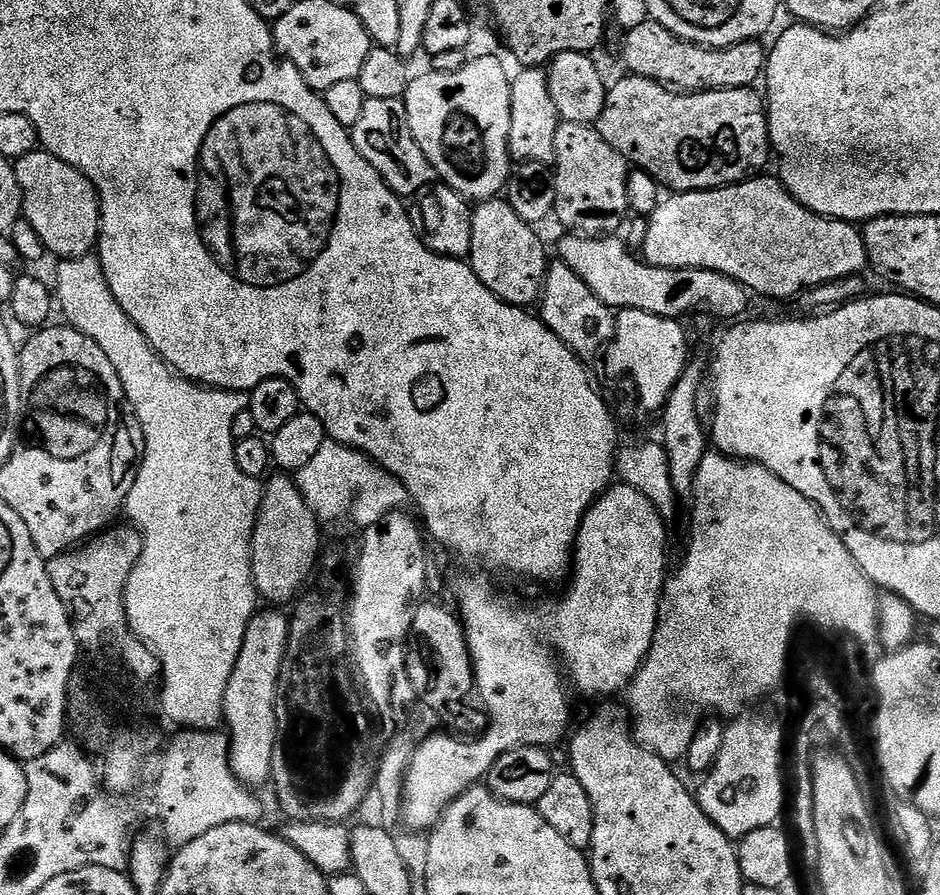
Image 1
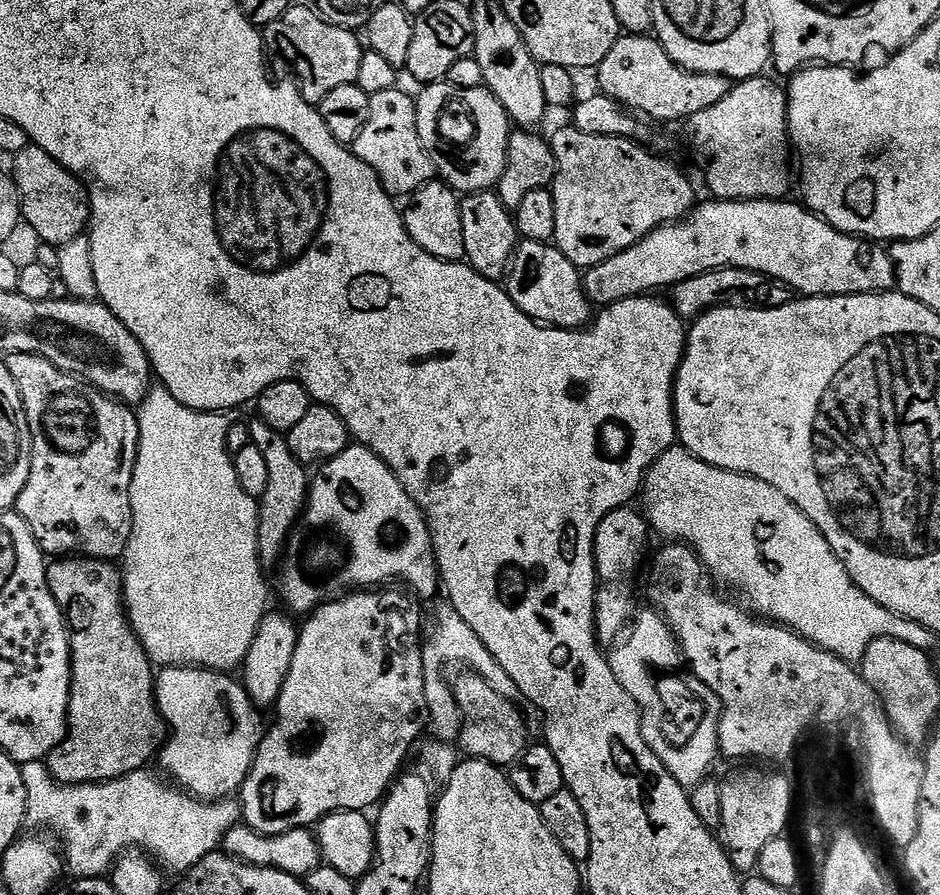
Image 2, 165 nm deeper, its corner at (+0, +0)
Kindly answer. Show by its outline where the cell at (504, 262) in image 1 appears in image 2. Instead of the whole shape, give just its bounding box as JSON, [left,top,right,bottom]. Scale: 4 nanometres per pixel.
[460,190,518,281]

